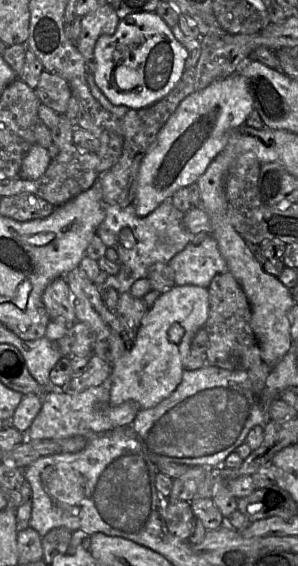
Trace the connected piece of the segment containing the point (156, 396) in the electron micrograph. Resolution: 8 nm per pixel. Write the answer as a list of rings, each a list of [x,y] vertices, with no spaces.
[[[174,285],[169,291],[161,293],[156,303],[144,316],[133,346],[112,365],[109,377],[110,405],[118,406],[132,401],[143,409],[149,409],[169,397],[182,380],[184,361],[191,351],[192,339],[201,328],[204,328],[208,316],[208,288],[195,285]]]

